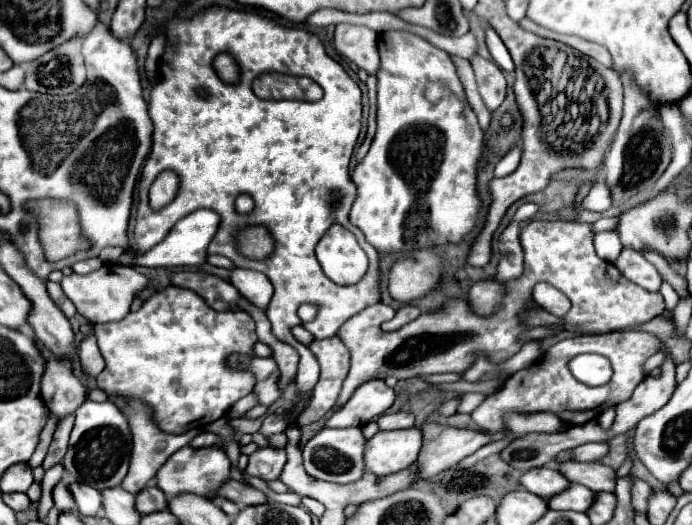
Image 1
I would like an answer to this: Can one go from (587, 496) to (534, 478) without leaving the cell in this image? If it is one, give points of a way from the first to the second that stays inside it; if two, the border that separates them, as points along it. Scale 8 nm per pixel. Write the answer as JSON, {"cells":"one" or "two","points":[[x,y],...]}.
{"cells":"two","points":[[546,500],[550,496],[561,494],[561,491],[565,490],[570,484]]}

